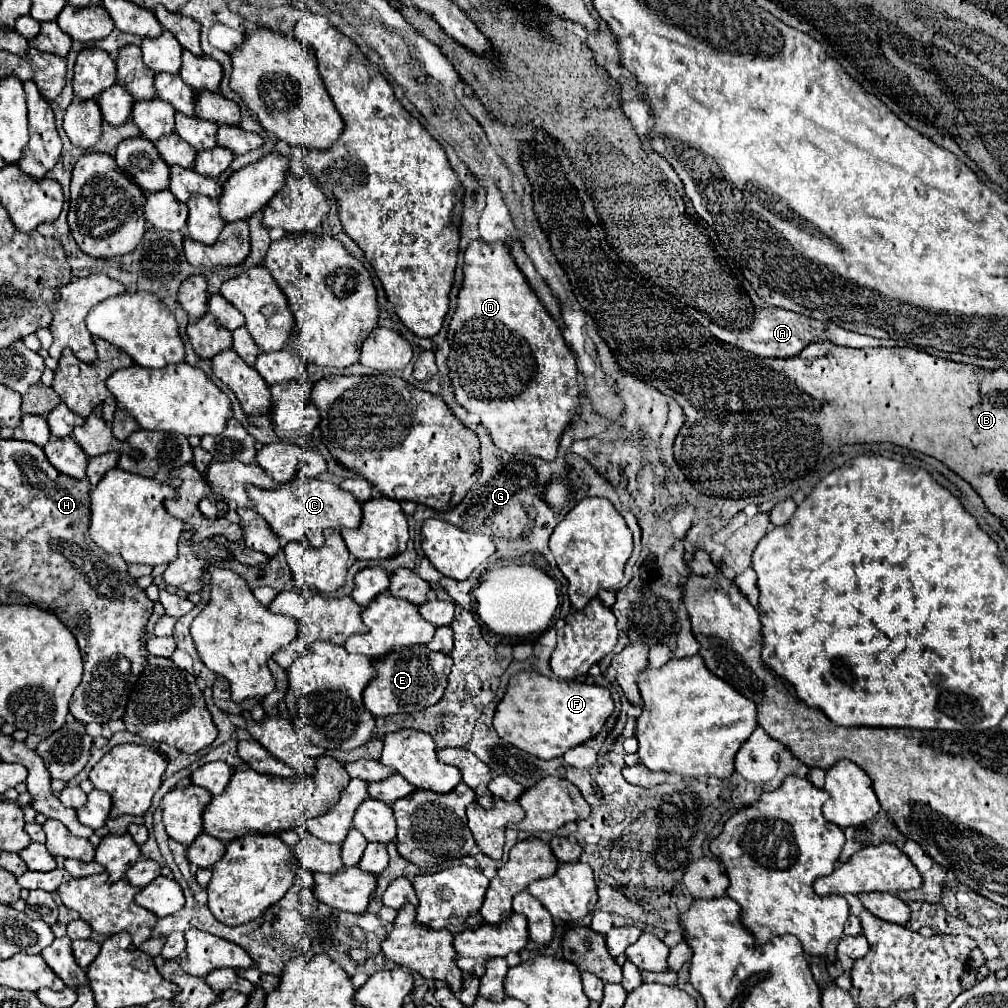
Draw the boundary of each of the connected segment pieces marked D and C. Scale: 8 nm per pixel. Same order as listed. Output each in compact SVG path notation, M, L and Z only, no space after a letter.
M472 240L468 244L464 254L464 282L458 294L456 314L448 326L448 342L452 348L448 368L456 400L468 412L480 416L480 422L490 432L494 444L508 454L526 452L542 460L554 460L560 436L580 406L576 358L566 346L560 326L534 294L502 242L484 244L482 240Z
M296 476L296 488L294 482L282 484L276 490L262 490L254 486L246 486L248 498L254 502L254 508L258 514L272 526L272 530L284 540L304 540L314 548L320 548L324 544L322 532L326 528L356 528L362 522L362 506L358 500L342 490L340 486L332 482L322 480L310 480L306 476Z

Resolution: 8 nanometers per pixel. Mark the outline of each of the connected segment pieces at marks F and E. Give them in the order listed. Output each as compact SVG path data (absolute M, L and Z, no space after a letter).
M520 672L510 678L506 694L496 706L492 724L498 736L508 744L532 756L550 760L594 738L606 724L612 710L614 700L608 688L576 680L546 678L538 672Z
M442 626L442 628L436 628L436 634L428 646L400 648L380 658L376 662L376 678L364 690L364 706L374 716L390 716L390 714L424 710L440 702L448 684L448 674L452 666L452 658L448 656L452 650L452 642L454 642L452 628Z

